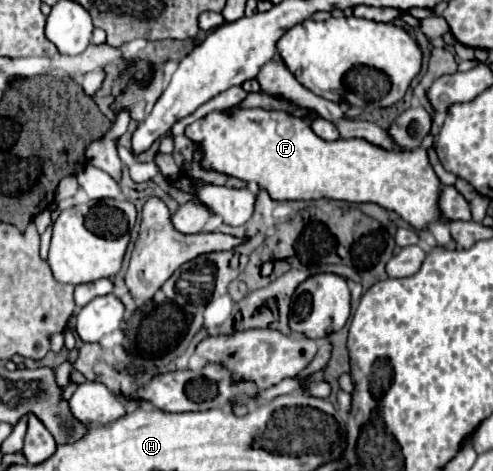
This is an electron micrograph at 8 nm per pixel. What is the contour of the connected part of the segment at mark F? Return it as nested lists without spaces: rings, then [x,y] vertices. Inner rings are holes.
[[[230,107],[222,111],[208,113],[206,117],[190,123],[186,127],[186,137],[200,147],[202,153],[202,169],[212,169],[224,173],[228,177],[236,177],[242,181],[254,181],[258,187],[266,189],[270,199],[274,201],[292,201],[292,199],[342,199],[352,203],[378,203],[384,209],[396,211],[406,223],[414,229],[422,229],[432,221],[440,219],[438,211],[438,197],[440,197],[440,179],[436,177],[430,161],[428,161],[428,147],[434,143],[434,137],[428,135],[424,143],[414,151],[388,151],[376,145],[370,145],[362,139],[338,139],[338,141],[324,141],[320,139],[310,125],[294,117],[286,111],[274,109],[240,109]]]

